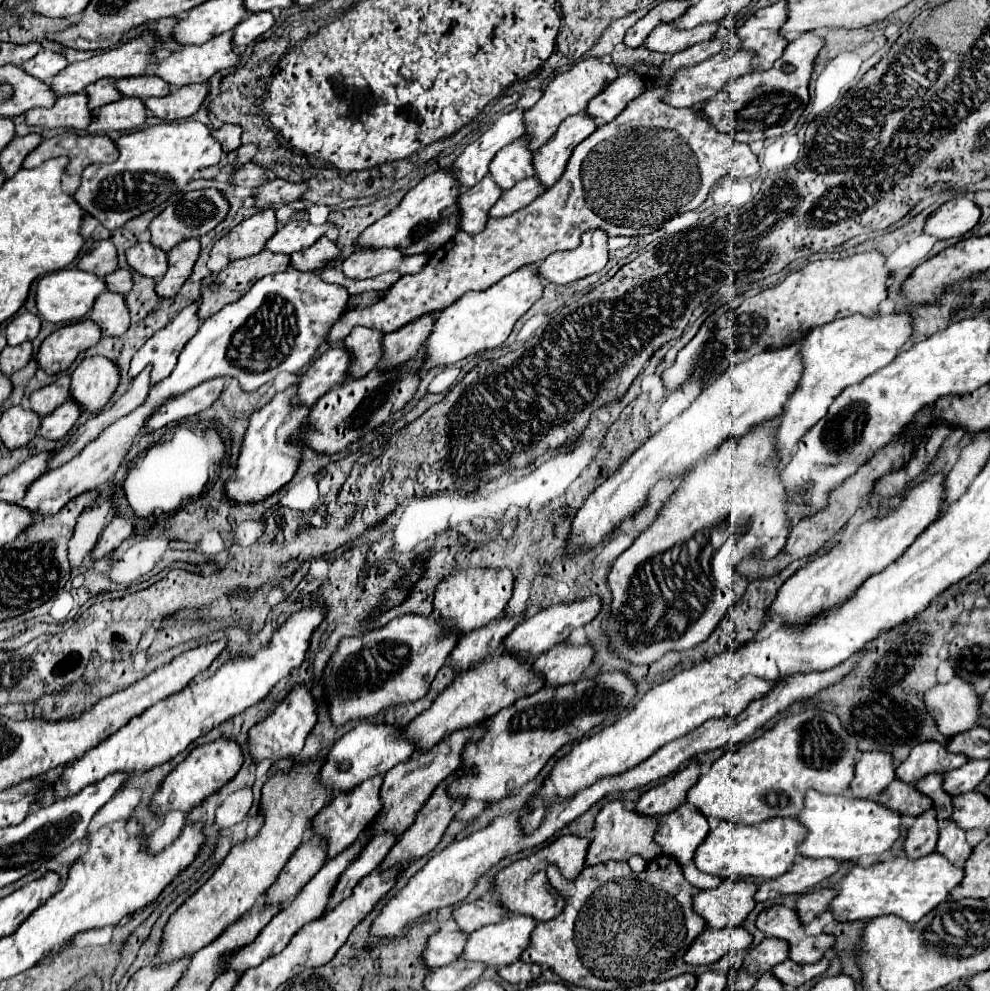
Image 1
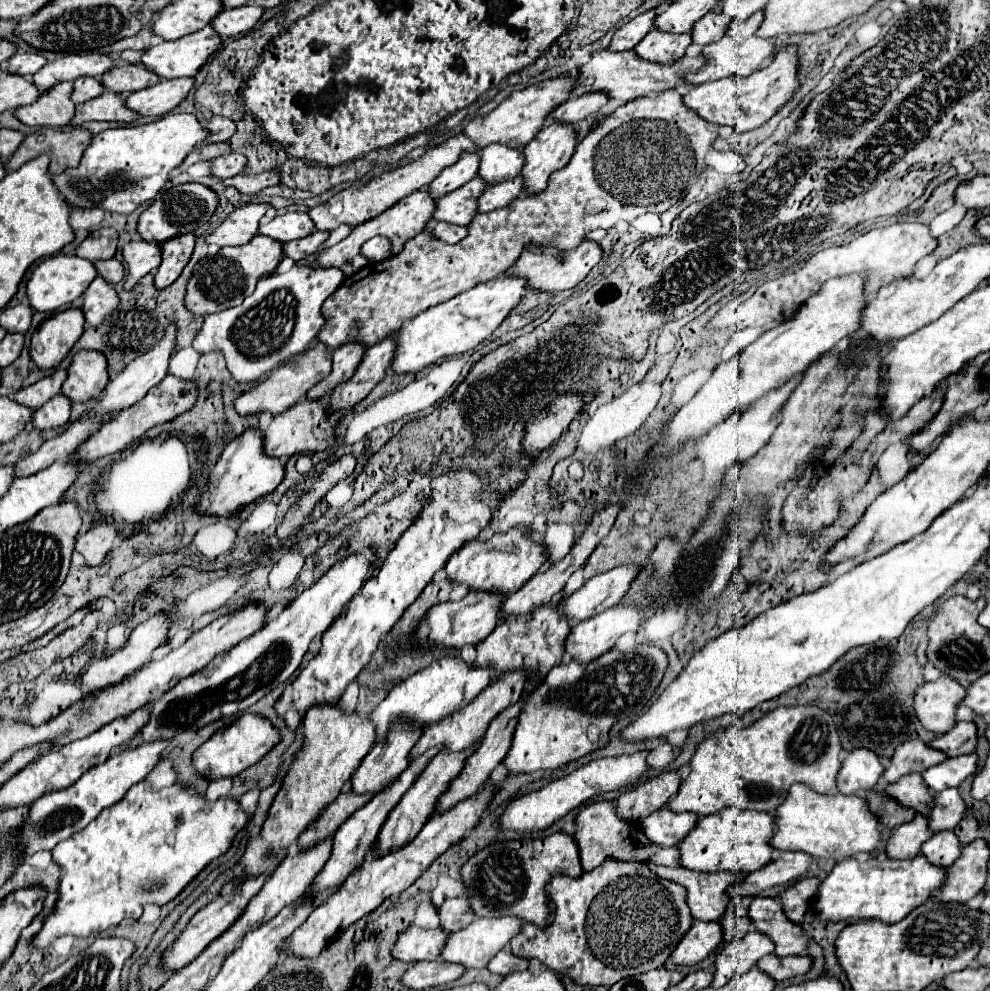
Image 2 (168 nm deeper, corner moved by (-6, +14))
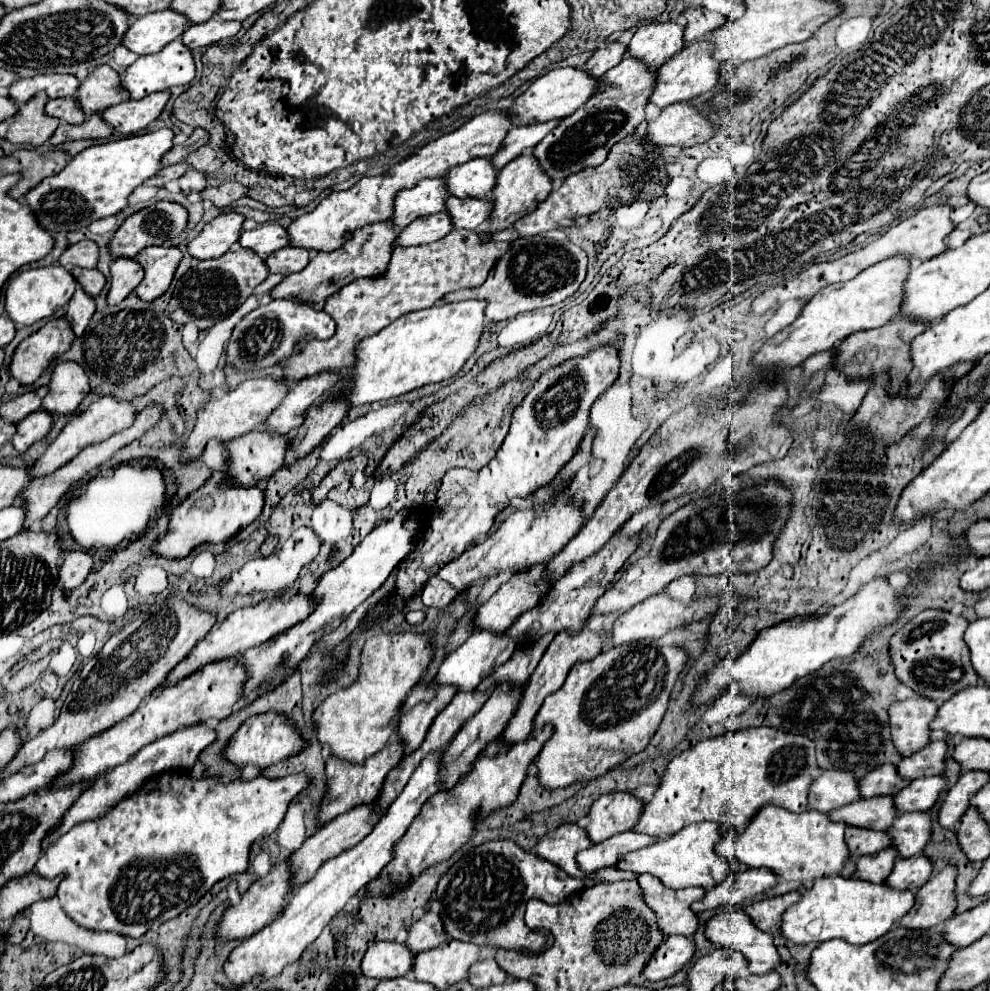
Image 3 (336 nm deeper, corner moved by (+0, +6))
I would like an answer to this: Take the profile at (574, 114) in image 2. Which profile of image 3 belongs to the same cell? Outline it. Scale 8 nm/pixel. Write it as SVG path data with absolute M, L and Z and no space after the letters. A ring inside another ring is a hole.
M561 118L559 120L549 120L549 122L539 122L539 124L527 124L527 126L513 128L507 134L507 138L503 140L499 152L491 158L495 168L501 170L507 162L517 158L521 152L533 150L549 134L549 130L557 128L559 122L561 122Z

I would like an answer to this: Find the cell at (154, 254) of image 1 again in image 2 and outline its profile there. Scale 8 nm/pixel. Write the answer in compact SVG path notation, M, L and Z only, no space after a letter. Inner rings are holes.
M143 240L129 242L123 246L123 258L129 266L123 290L131 290L145 274L153 272L161 264L161 252L155 244L145 244Z

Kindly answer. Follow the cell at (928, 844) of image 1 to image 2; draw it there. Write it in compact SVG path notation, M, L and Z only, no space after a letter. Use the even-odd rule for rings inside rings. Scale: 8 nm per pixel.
M915 816L911 822L901 824L893 830L893 834L887 840L885 854L893 860L905 860L915 858L921 850L921 844L931 836L931 830L927 828L925 816Z

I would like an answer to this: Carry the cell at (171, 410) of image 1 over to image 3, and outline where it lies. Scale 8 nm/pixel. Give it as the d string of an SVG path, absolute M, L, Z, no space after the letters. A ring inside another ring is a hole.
M151 404L149 408L145 408L145 412L137 414L133 426L129 426L127 430L121 430L117 434L113 434L111 438L99 442L99 444L93 444L93 446L87 446L85 450L81 450L81 454L77 458L73 458L71 462L67 462L65 466L61 466L57 472L51 472L49 476L41 476L41 478L35 478L23 492L21 492L21 498L27 500L27 518L25 518L25 528L31 528L35 520L43 518L59 500L61 496L67 494L67 490L71 486L75 486L79 480L83 480L93 468L99 468L101 464L105 464L107 460L111 460L115 456L117 450L121 450L123 446L131 444L133 440L141 438L141 434L145 434L149 428L153 428L157 424L157 420L161 420L161 406L159 404Z

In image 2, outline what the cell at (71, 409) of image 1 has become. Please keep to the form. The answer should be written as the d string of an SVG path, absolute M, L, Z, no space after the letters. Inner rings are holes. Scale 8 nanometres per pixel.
M57 394L47 404L43 404L39 410L33 412L31 424L37 430L61 428L61 426L65 426L69 422L69 414L71 414L71 402L67 400L67 396Z

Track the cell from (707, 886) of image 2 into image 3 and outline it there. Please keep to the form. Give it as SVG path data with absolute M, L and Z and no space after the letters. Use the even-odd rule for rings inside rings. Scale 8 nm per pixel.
M641 874L637 880L645 892L645 902L655 910L657 924L665 934L695 934L699 918L691 910L691 904L705 896L705 888L669 890L665 884L661 884L661 880L649 874Z

